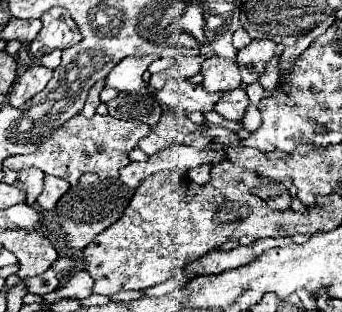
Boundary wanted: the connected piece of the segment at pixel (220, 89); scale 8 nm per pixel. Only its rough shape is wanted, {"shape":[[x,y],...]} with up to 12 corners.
{"shape":[[210,57],[202,63],[204,87],[224,93],[240,87],[238,65]]}

